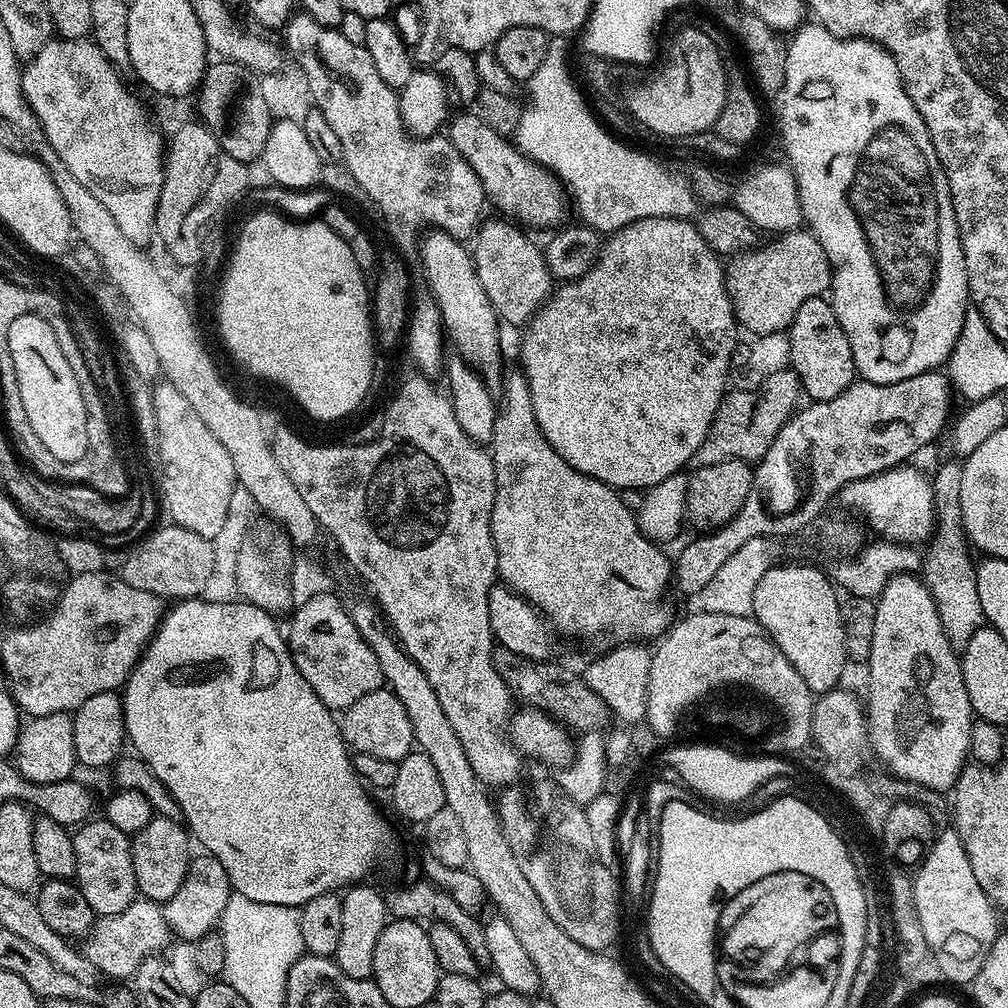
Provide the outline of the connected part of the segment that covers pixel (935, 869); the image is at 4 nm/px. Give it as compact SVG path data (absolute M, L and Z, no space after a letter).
M955 830L944 832L932 844L932 849L919 861L921 869L917 884L917 903L923 916L928 940L936 949L940 964L959 986L971 985L976 979L990 946L998 935L996 912L992 899L978 886L974 870L970 870L970 858L962 846L962 838Z

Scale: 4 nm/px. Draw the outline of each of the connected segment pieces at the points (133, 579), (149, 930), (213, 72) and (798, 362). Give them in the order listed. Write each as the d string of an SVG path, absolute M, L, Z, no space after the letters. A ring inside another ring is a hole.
M171 522L165 524L165 528L157 527L149 531L137 543L141 544L125 558L122 579L130 586L134 586L134 590L146 590L146 594L154 594L168 602L203 597L207 593L204 591L207 590L208 583L212 580L212 571L216 568L216 552L212 549L213 541L202 534L194 534L194 530L186 530Z
M138 898L122 914L102 916L97 919L93 929L88 933L82 944L83 955L94 962L101 977L113 976L113 981L124 982L127 978L135 977L140 964L150 956L163 953L164 947L170 941L168 923L164 917L161 905L153 900Z
M217 59L204 70L198 89L199 96L200 104L204 107L203 123L211 128L226 154L246 165L251 165L252 160L259 161L264 155L266 138L270 138L274 123L274 113L267 105L261 77L241 64Z
M815 296L807 299L788 327L789 358L791 371L800 379L801 389L809 401L838 398L842 390L850 387L857 379L854 354L850 342L837 319L831 301ZM809 396L809 397L808 397Z

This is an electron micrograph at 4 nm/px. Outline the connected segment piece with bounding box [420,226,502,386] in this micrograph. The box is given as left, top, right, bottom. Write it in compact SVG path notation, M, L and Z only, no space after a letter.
M433 227L420 240L420 260L424 263L424 278L428 282L432 298L436 301L440 318L444 322L447 337L456 343L459 355L480 373L489 386L499 385L500 328L501 321L476 273L473 253L459 244L457 237Z

